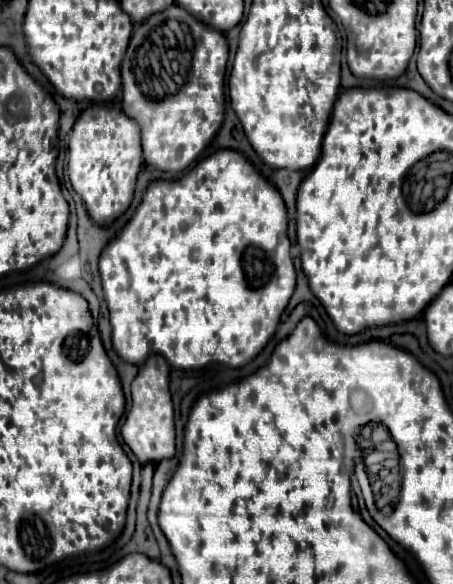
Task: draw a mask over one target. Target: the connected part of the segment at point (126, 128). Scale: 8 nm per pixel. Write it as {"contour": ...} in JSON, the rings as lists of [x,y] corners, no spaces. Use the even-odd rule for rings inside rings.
{"contour":[[[93,104],[81,112],[69,136],[69,180],[83,198],[93,222],[109,224],[117,220],[131,204],[135,180],[141,170],[139,128],[115,104]]]}

